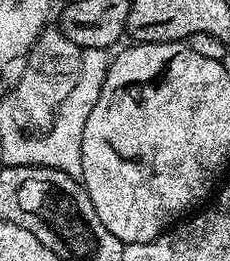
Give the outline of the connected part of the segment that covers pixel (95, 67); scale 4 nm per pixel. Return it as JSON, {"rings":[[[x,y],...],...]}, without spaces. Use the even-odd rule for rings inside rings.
{"rings":[[[88,48],[82,51],[80,80],[76,80],[76,88],[72,88],[68,100],[64,100],[64,104],[60,104],[50,129],[39,133],[34,141],[30,142],[30,150],[26,150],[26,161],[23,166],[56,168],[68,176],[81,179],[84,124],[88,124],[88,116],[92,113],[92,107],[96,105],[96,100],[100,100],[100,88],[104,84],[104,76],[108,76],[111,61],[112,59],[109,58],[105,50]]]}

